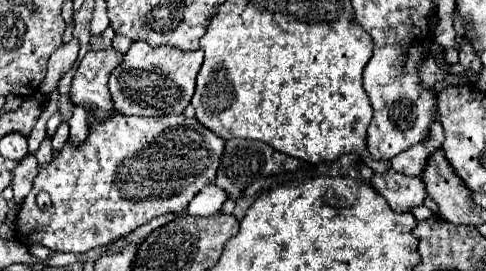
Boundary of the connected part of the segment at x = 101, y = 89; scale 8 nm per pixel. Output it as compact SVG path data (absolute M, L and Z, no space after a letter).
M112 48L88 52L72 80L72 102L84 108L94 108L96 116L102 120L114 112L112 98L108 92L108 76L122 62L122 54Z

